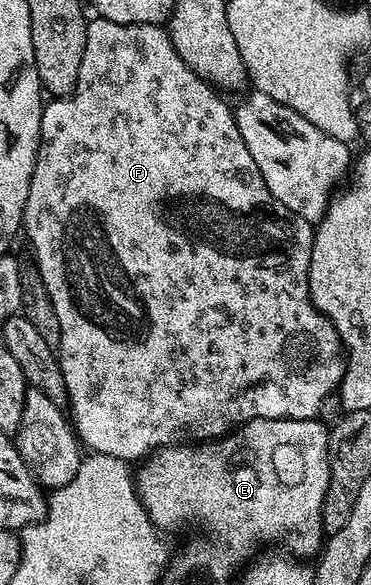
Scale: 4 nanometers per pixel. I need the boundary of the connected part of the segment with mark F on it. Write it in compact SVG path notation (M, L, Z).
M94 16L87 24L87 43L83 51L83 63L79 63L79 79L77 86L68 97L58 97L50 100L41 110L41 142L37 148L35 167L31 171L31 187L27 191L25 214L21 216L23 233L29 236L29 245L37 256L35 266L43 283L46 285L47 295L51 305L59 317L59 326L62 327L62 343L59 352L63 379L66 380L68 393L68 408L71 412L71 424L79 438L80 444L86 450L103 455L115 455L119 459L130 463L144 459L150 452L163 445L180 445L182 443L200 443L224 437L233 432L238 425L255 419L314 419L322 412L325 400L338 392L341 380L345 374L346 354L343 352L340 335L335 331L333 322L325 317L313 305L309 297L309 264L311 263L311 247L313 246L314 226L305 217L298 217L287 207L283 207L267 191L263 175L251 159L251 151L247 151L247 143L243 143L243 135L239 135L239 127L234 110L221 97L214 86L204 77L187 67L183 59L175 51L168 32L159 25L124 25L111 23L111 19Z

